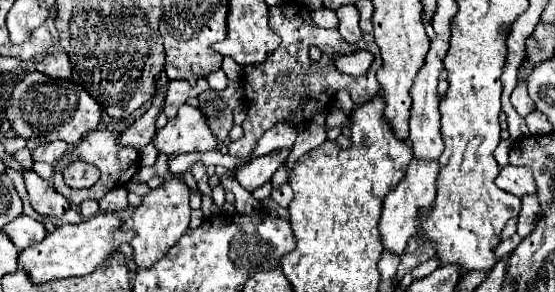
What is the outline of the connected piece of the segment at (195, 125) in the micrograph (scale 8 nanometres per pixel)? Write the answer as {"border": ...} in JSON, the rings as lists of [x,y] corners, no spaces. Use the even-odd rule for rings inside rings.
{"border":[[[180,107],[176,119],[170,119],[154,139],[154,147],[166,155],[216,151],[218,139],[210,131],[204,113],[198,107]]]}

